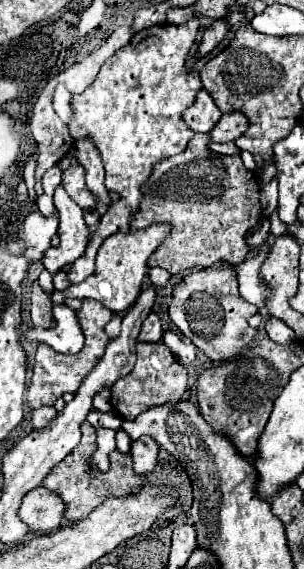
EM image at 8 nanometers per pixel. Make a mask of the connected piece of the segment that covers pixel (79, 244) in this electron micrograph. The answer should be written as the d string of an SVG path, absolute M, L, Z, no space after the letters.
M57 186L53 204L59 212L59 246L51 246L43 254L43 266L47 272L55 274L61 268L75 262L79 256L83 256L85 246L89 242L89 228L83 220L83 210L67 196L63 186Z

